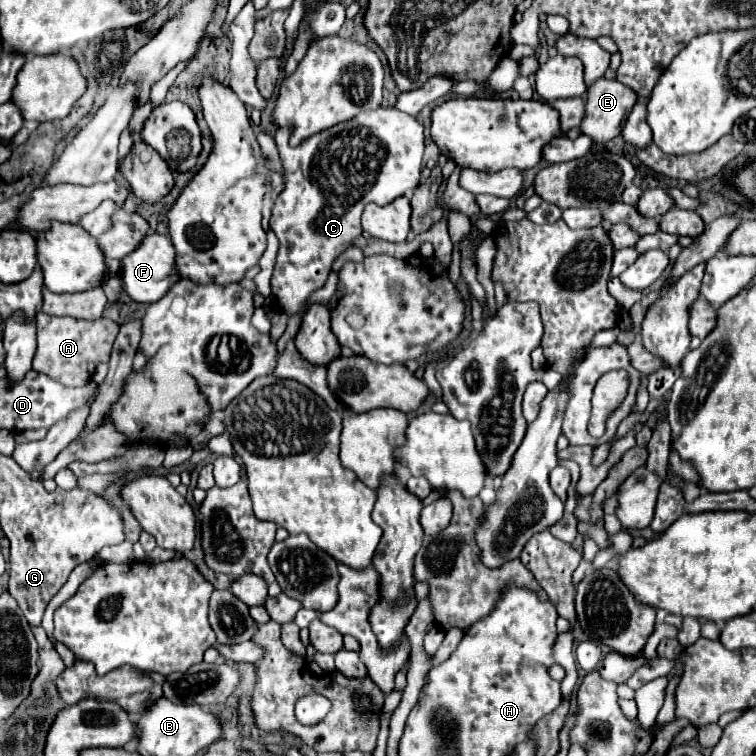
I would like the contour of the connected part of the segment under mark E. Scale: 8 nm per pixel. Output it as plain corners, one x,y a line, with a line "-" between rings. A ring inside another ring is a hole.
601,77
587,91
587,115
581,131
595,143
605,143
617,137
623,129
623,119
637,103
637,93
615,79

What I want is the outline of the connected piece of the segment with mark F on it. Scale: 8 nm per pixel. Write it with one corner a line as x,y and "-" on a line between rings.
159,233
147,235
143,239
143,243
137,247
137,251
133,251
125,259
121,259
121,265
123,265
121,267
123,289
137,303
155,303
169,291
169,287
173,287
173,283
177,283
181,279
175,269
173,243

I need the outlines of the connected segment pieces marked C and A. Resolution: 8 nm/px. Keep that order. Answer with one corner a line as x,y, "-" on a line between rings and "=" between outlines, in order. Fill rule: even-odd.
379,107
331,129
325,129
309,137
299,147
289,145
289,129
277,131
275,143
283,163
285,187
275,199
269,221
273,233
279,239
279,253
271,277
271,293
275,295
277,307
287,313
287,317
307,309
309,295
325,285
327,275
333,269
333,261
351,247
353,239
363,235
361,213
365,205
387,205
407,191
413,191
421,183
421,159
425,147
423,129
423,123
415,117
409,117
393,107
=
43,311
37,313
37,353
33,357
33,369
57,379
67,387
85,385
99,363
109,361
111,347
117,339
119,325
107,317
97,321
83,321
73,317
53,317

